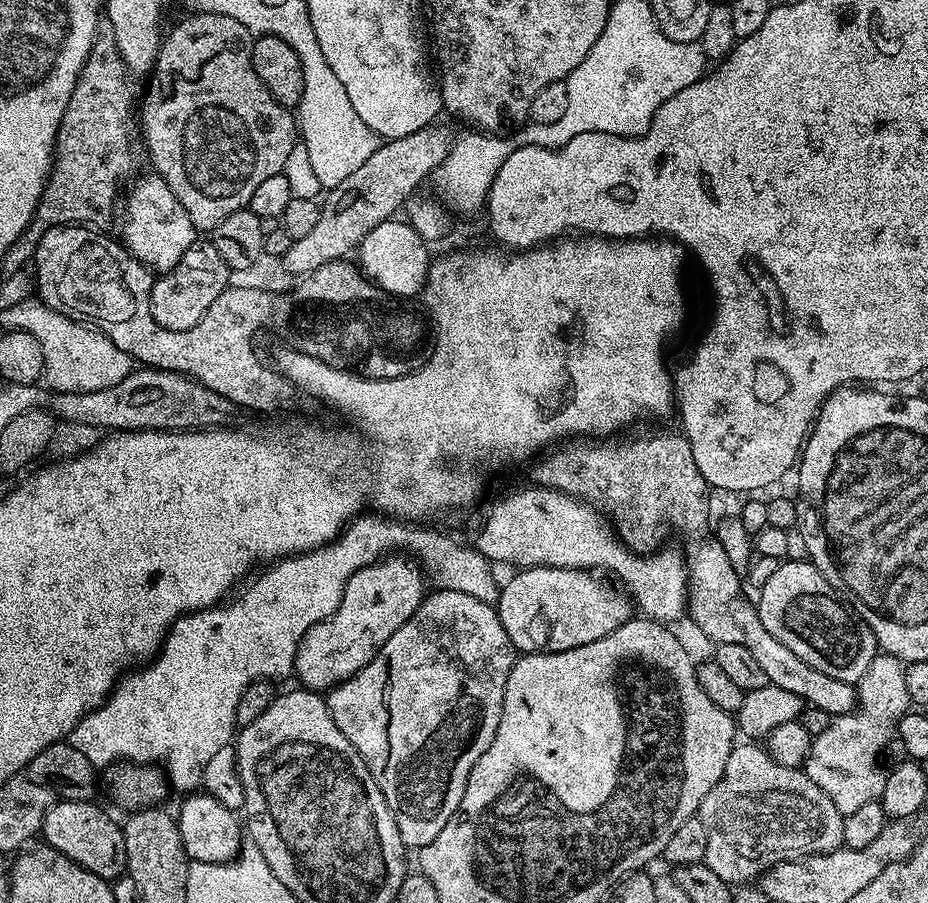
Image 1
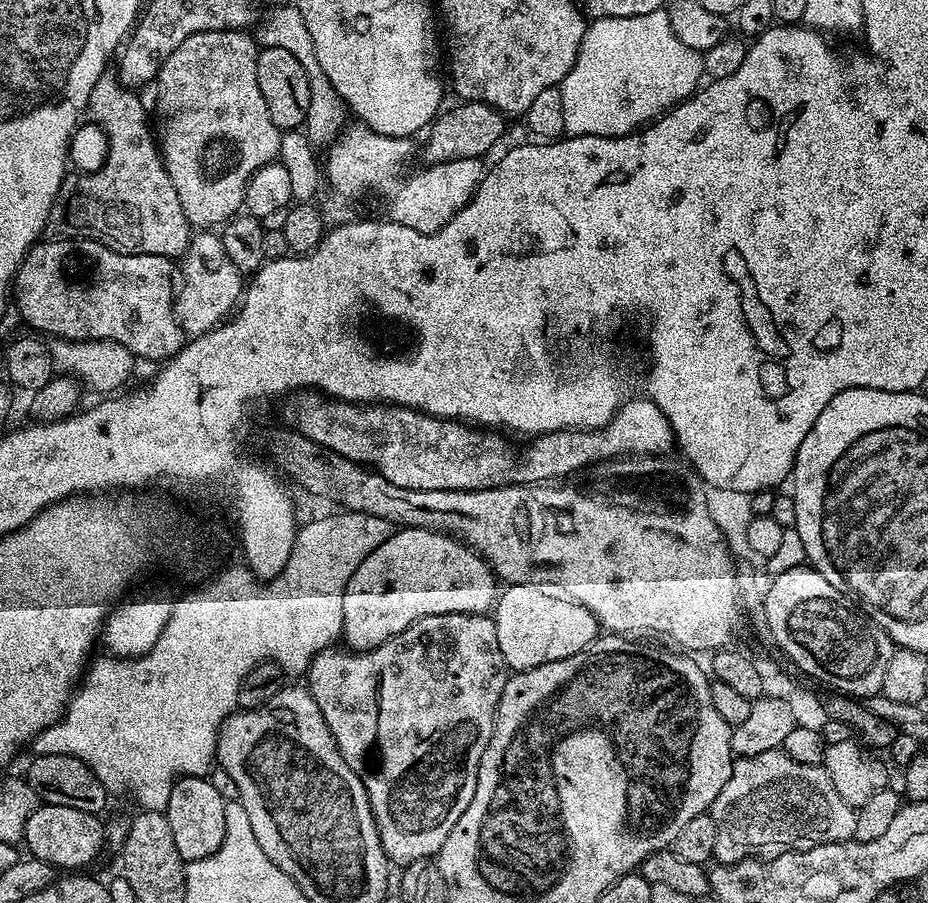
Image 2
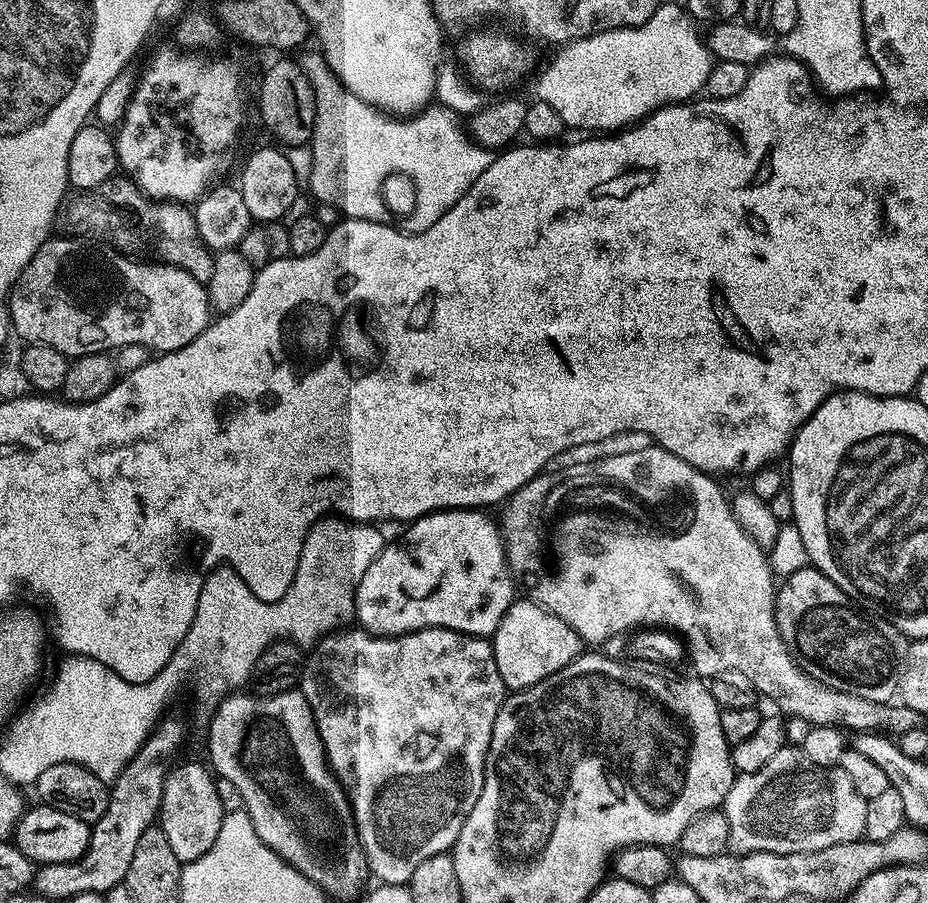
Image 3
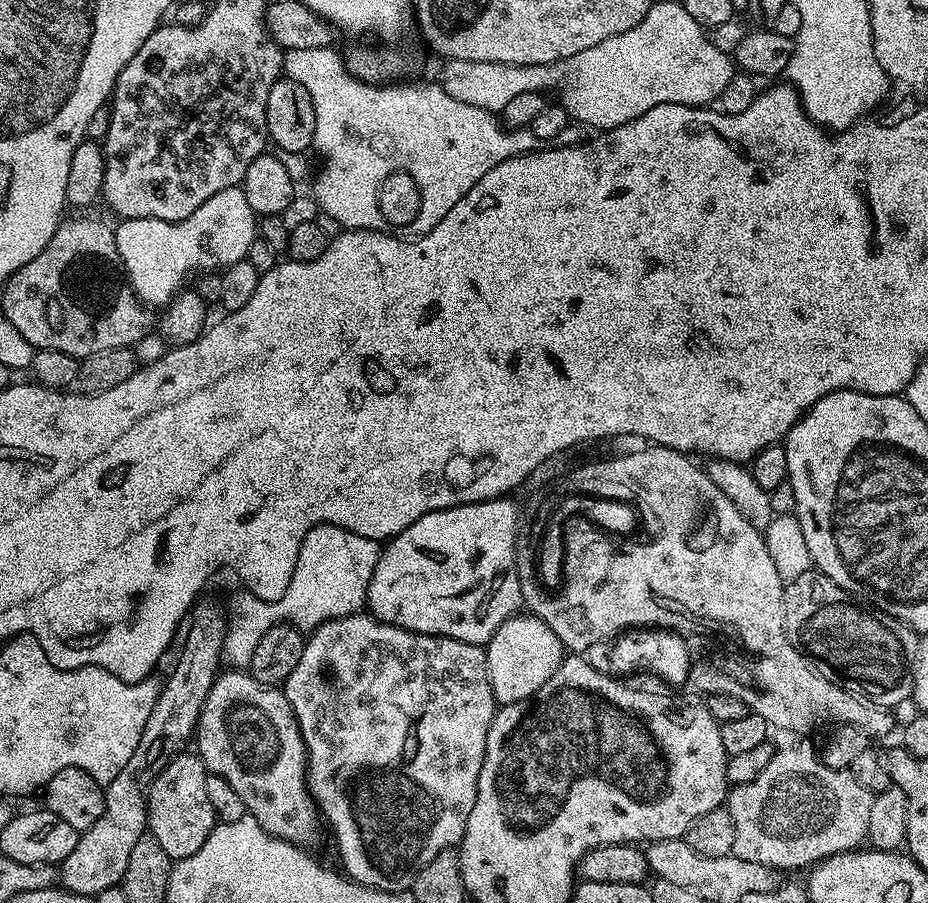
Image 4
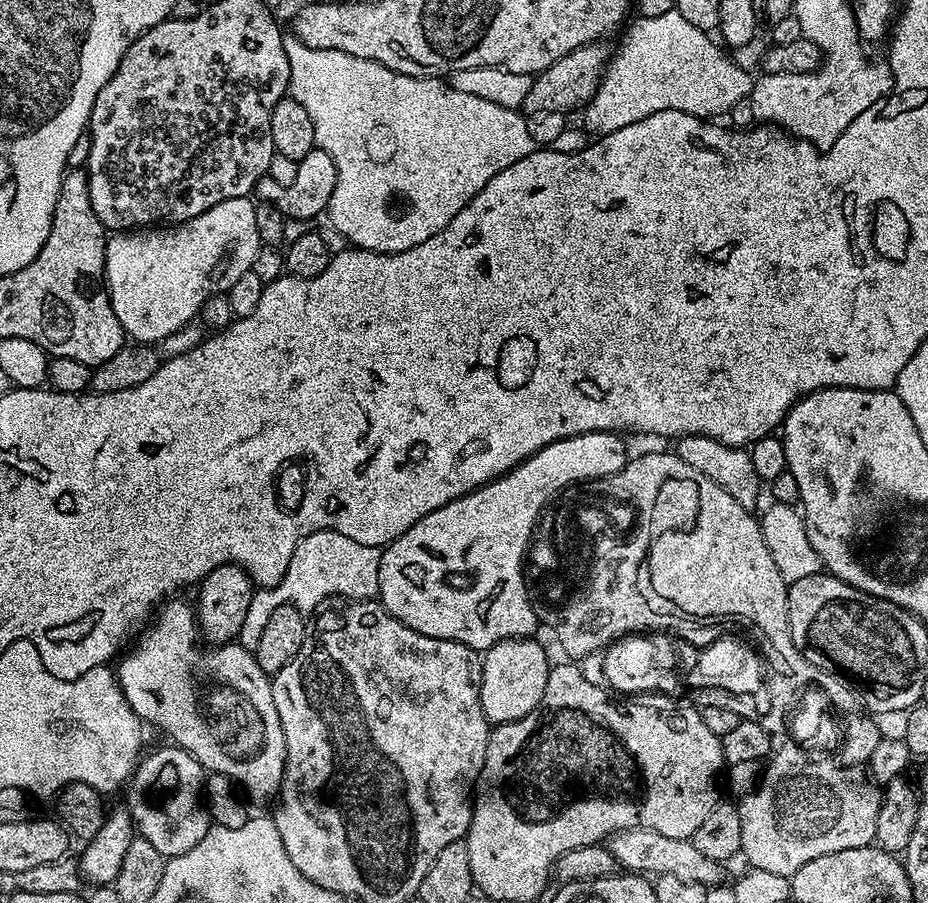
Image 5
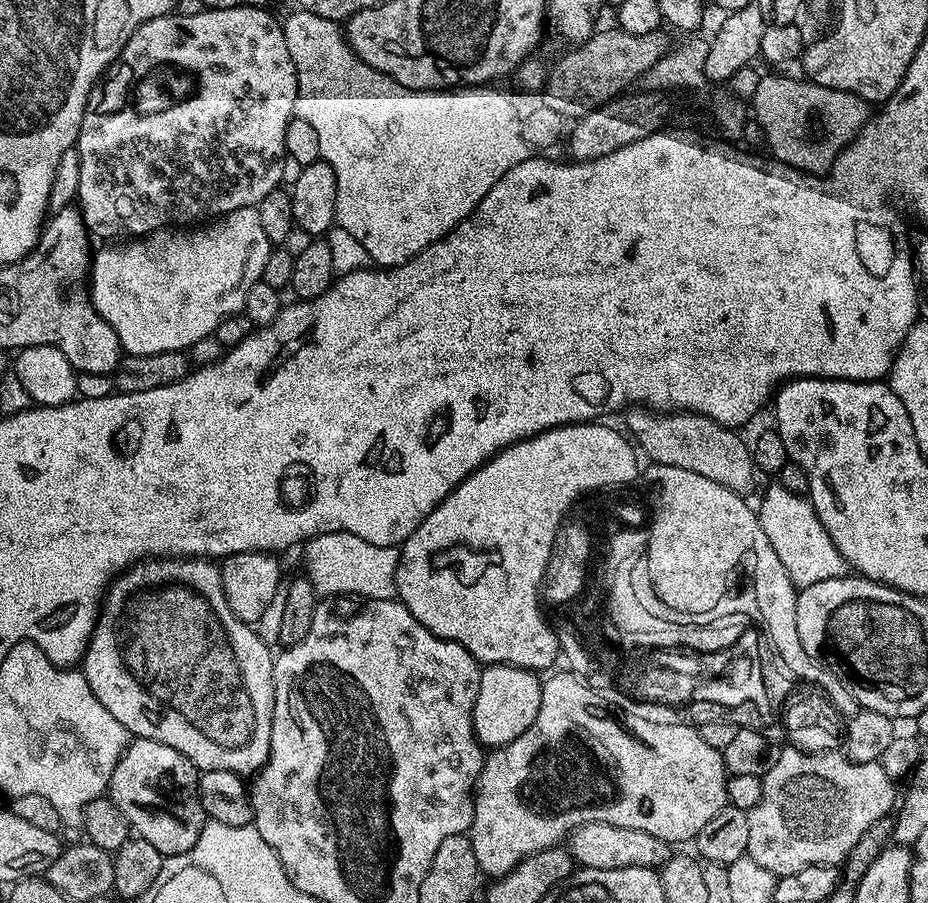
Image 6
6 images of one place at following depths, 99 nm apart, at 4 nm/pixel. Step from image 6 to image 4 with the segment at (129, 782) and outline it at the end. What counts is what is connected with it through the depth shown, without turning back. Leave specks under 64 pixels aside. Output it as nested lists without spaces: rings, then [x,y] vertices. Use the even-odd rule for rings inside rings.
[[[181,754],[175,756],[148,785],[148,832],[166,850],[171,860],[185,860],[198,850],[202,850],[202,842],[210,838],[212,829],[218,821],[214,814],[214,806],[210,806],[210,798],[206,795],[206,778],[210,775],[199,755]]]

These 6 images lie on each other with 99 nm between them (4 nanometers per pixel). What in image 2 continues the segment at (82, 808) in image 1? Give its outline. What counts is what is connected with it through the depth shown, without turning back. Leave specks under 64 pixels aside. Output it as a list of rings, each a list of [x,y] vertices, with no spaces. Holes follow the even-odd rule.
[[[41,803],[30,814],[30,822],[26,822],[26,830],[22,841],[33,857],[57,870],[84,870],[87,864],[96,860],[96,855],[106,848],[105,821],[94,812],[74,810],[74,806],[54,806]]]

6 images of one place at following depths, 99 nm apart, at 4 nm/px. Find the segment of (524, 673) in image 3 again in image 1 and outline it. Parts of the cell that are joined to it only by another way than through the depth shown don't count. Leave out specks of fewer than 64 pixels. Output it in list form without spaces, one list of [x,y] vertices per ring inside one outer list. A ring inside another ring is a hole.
[[[537,566],[517,571],[515,574],[517,576],[503,581],[498,611],[502,626],[506,626],[506,634],[517,653],[574,650],[574,646],[586,646],[586,642],[598,642],[598,638],[606,638],[606,634],[618,630],[618,626],[633,619],[634,605],[631,599],[619,587],[616,589],[603,584],[599,580],[601,577],[591,571],[583,568]]]

